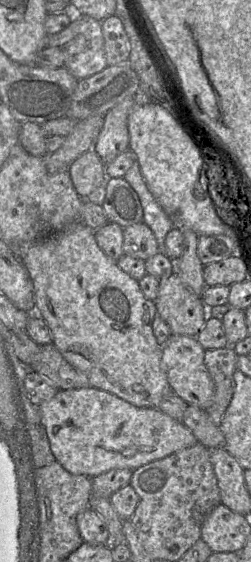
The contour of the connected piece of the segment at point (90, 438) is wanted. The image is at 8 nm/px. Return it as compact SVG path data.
M94 387L58 390L39 410L56 461L74 475L93 478L112 469L135 470L198 443L181 421L159 409L136 407Z

